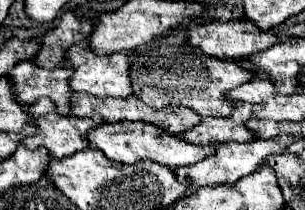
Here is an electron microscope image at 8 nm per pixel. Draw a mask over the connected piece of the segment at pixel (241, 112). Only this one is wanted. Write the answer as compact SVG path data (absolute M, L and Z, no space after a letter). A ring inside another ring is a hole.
M237 103L231 115L227 117L207 117L201 119L193 129L181 133L181 137L187 143L193 145L217 145L225 141L251 141L255 135L245 129L245 123L251 119L253 111L259 109L259 105L251 103Z

